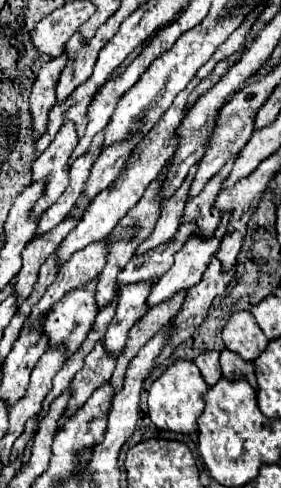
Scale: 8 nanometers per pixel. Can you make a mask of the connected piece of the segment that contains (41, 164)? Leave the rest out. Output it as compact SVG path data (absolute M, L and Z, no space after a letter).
M66 122L60 132L56 134L56 138L52 140L52 144L38 156L38 160L32 166L32 182L38 180L46 180L46 192L44 196L36 202L34 206L34 214L44 212L46 208L50 208L64 192L64 188L68 186L68 160L74 152L78 144L78 134L76 134L76 126L74 122Z

